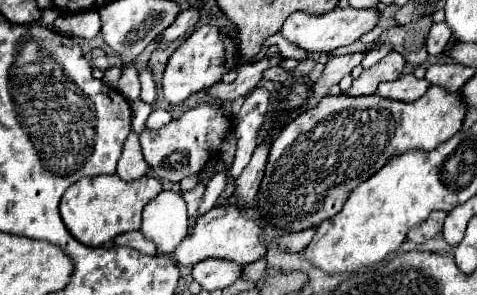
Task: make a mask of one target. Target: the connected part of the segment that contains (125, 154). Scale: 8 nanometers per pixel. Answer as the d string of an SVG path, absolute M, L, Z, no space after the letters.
M130 133L130 137L126 139L124 143L124 151L120 155L120 161L118 161L118 175L124 179L124 181L136 181L136 179L142 179L146 173L148 173L148 163L144 161L142 157L142 149L140 149L140 143L138 143L138 137Z

